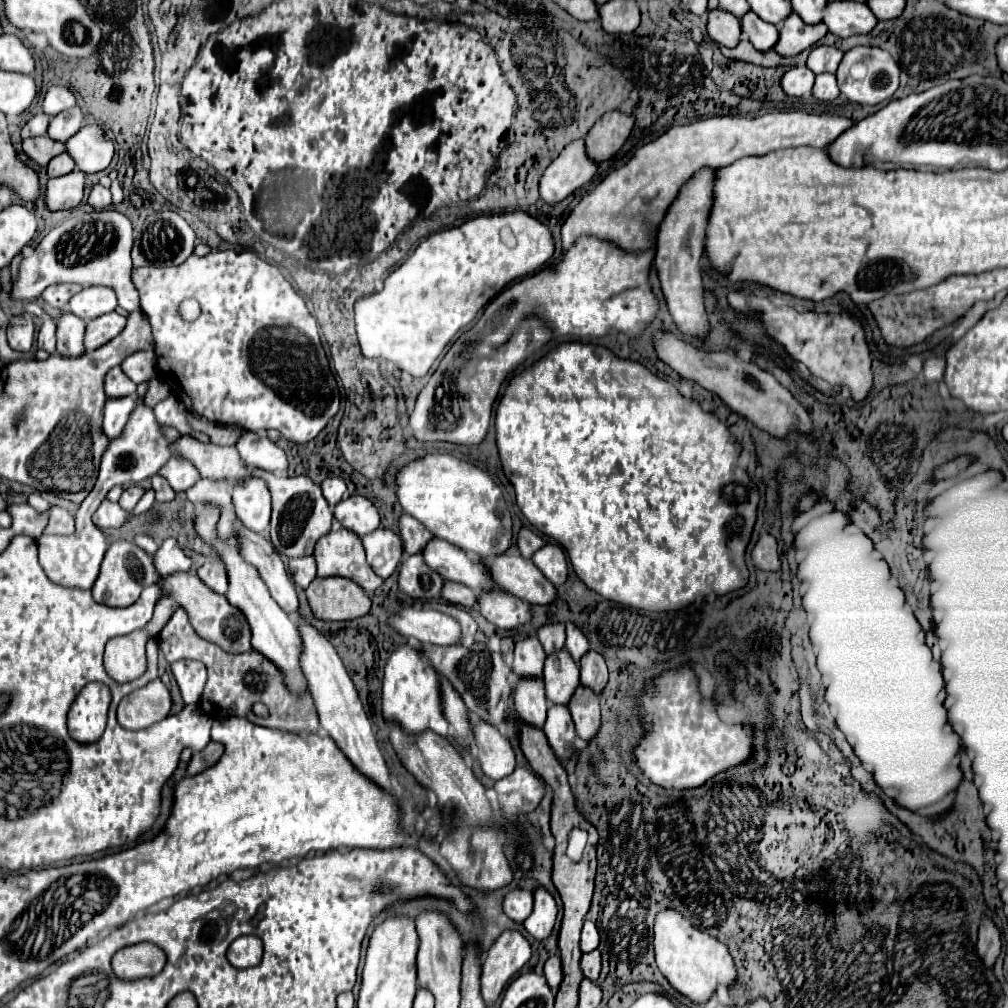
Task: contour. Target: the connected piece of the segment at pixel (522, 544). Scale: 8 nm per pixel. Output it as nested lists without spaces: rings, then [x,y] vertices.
[[[522,528],[522,530],[518,532],[516,544],[518,544],[518,548],[520,548],[522,558],[530,558],[530,556],[532,556],[538,548],[542,548],[546,542],[544,542],[544,538],[538,536],[536,532],[532,532],[532,530],[528,530],[528,528]]]

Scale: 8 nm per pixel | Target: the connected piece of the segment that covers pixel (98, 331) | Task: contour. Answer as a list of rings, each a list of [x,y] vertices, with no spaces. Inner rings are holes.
[[[110,312],[110,314],[104,314],[100,318],[90,320],[86,326],[86,336],[84,336],[86,350],[90,352],[90,350],[104,346],[116,334],[120,334],[124,326],[126,326],[126,316],[122,316],[118,312]]]

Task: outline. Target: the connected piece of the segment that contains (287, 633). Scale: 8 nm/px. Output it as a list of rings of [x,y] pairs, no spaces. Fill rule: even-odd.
[[[202,506],[198,512],[196,512],[196,532],[198,536],[214,546],[220,554],[220,558],[224,560],[226,564],[226,572],[228,572],[228,582],[230,582],[230,588],[226,592],[226,598],[232,606],[238,606],[244,614],[246,614],[246,620],[252,628],[252,648],[260,654],[264,654],[268,660],[272,660],[284,674],[286,678],[286,684],[292,692],[302,692],[302,690],[308,690],[306,686],[306,680],[302,676],[302,670],[298,666],[298,656],[300,656],[300,638],[298,638],[298,630],[296,630],[296,624],[292,622],[292,618],[272,600],[268,588],[264,586],[264,582],[260,580],[258,572],[246,564],[238,550],[236,550],[236,542],[234,540],[228,540],[228,542],[220,542],[216,538],[216,522],[218,522],[218,508],[216,506]]]

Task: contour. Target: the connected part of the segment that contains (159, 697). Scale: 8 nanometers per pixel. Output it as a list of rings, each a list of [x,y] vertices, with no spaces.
[[[158,678],[122,698],[118,706],[118,724],[122,724],[126,730],[142,730],[166,718],[170,708],[170,690]]]

